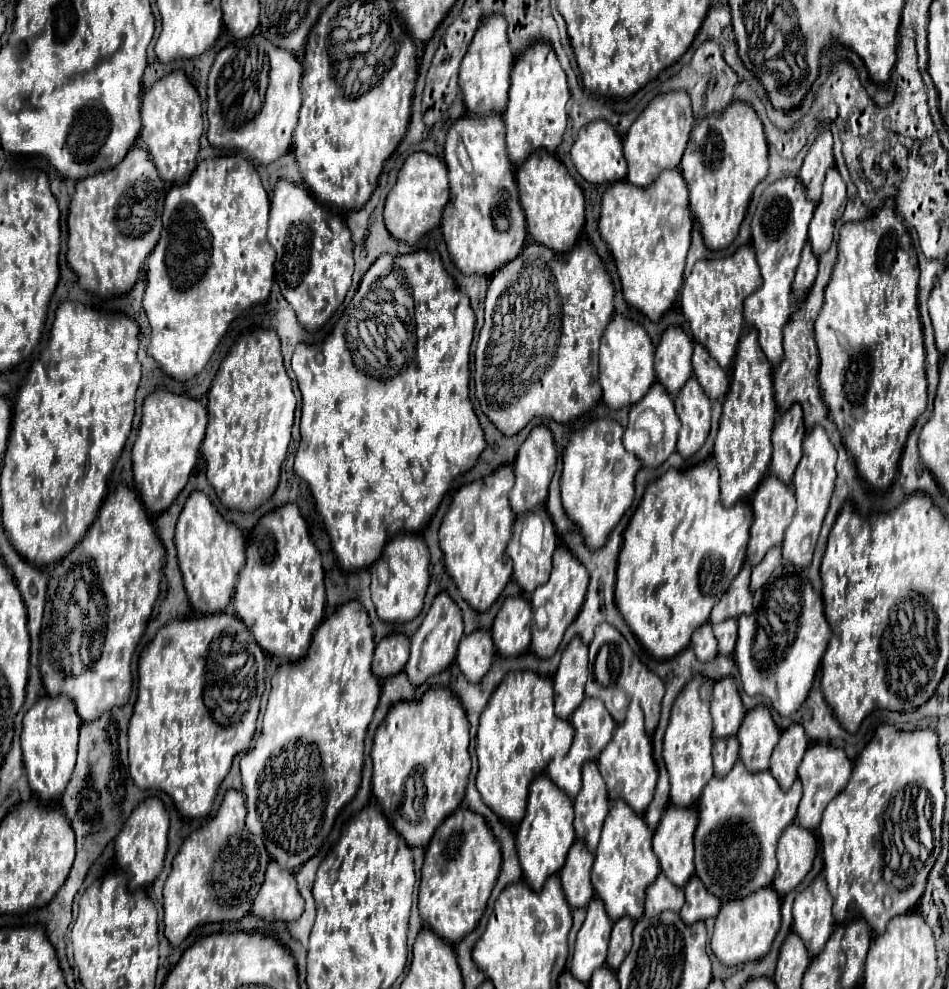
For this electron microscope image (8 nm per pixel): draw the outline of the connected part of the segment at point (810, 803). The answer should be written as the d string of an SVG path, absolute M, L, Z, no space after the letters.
M812 745L812 747L808 747L808 751L806 751L806 755L800 763L800 769L798 769L798 777L802 781L804 795L802 795L802 801L798 805L796 823L806 827L808 831L816 831L826 805L838 795L838 791L842 791L842 787L846 787L850 773L852 773L852 763L842 749L836 749L832 745Z

